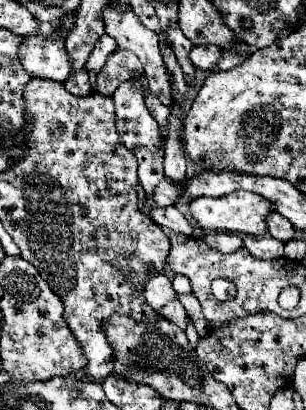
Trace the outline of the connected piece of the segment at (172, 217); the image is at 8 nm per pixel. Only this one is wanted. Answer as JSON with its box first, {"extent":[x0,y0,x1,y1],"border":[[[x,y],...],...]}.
{"extent":[150,208,202,238],"border":[[[154,208],[150,210],[150,218],[162,226],[162,228],[170,228],[174,232],[180,232],[180,234],[186,234],[186,236],[196,236],[196,238],[202,238],[202,230],[194,228],[184,216],[182,212],[178,212],[178,208]]]}

